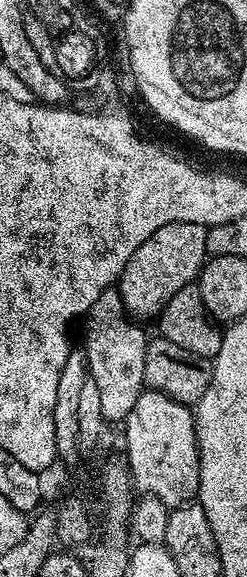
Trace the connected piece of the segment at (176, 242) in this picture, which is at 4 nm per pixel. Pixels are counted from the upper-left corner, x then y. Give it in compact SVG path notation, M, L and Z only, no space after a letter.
M186 222L167 224L159 228L155 236L143 240L135 256L127 260L119 279L121 299L130 315L137 320L156 319L167 304L167 300L171 300L171 296L175 296L179 288L196 283L201 268L207 261L206 248L206 227Z

